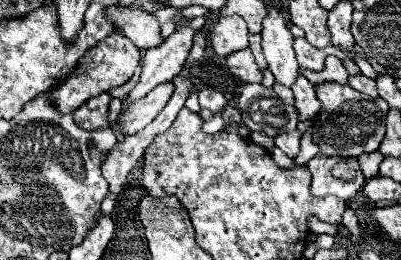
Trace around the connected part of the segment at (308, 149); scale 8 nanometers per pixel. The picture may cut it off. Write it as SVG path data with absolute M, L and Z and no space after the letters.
M312 128L302 136L302 142L300 142L300 154L298 154L298 158L294 160L294 162L298 162L298 164L306 164L310 158L314 158L314 156L318 154L318 146L312 142L310 134L312 134Z

